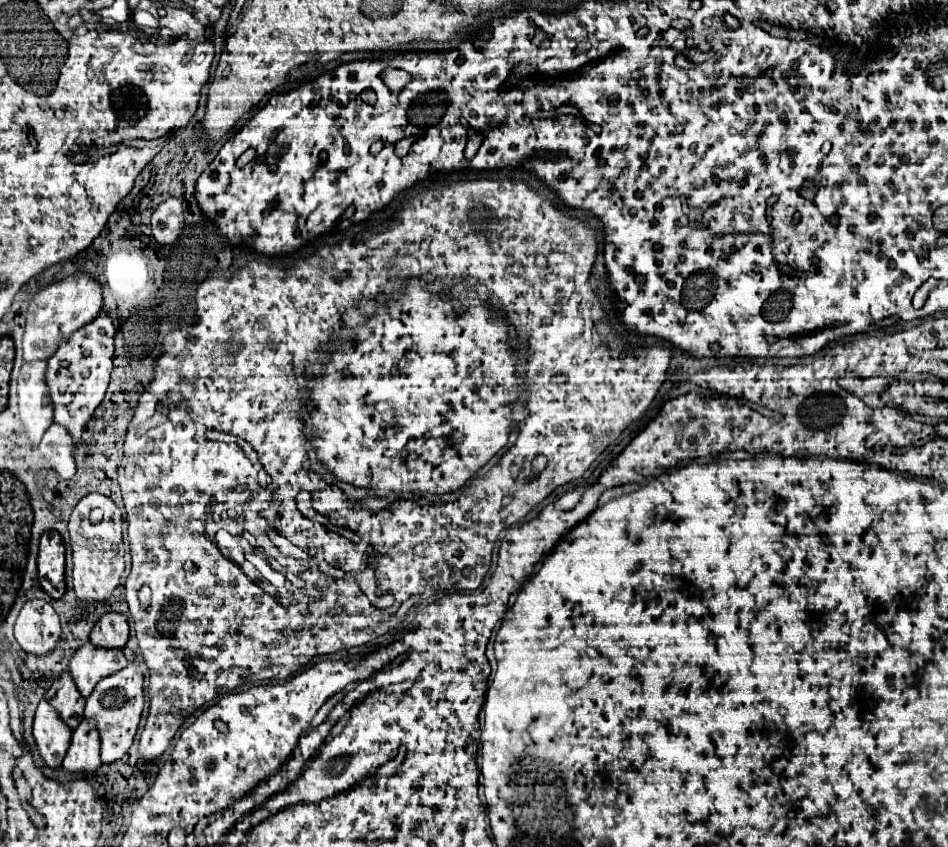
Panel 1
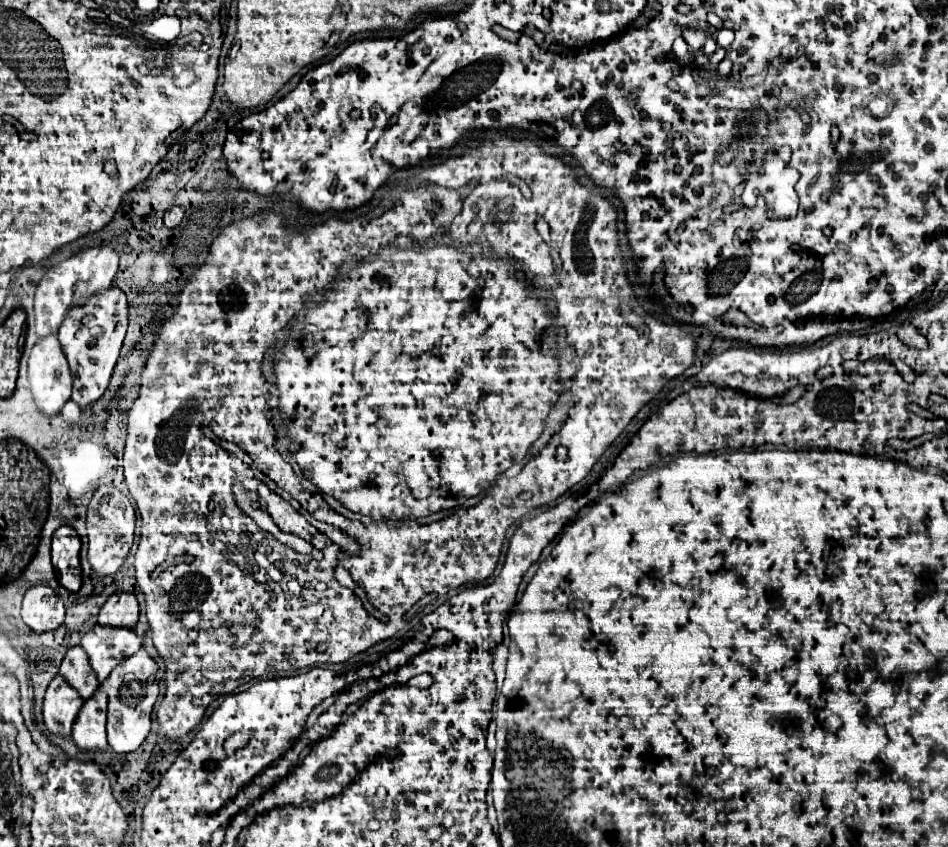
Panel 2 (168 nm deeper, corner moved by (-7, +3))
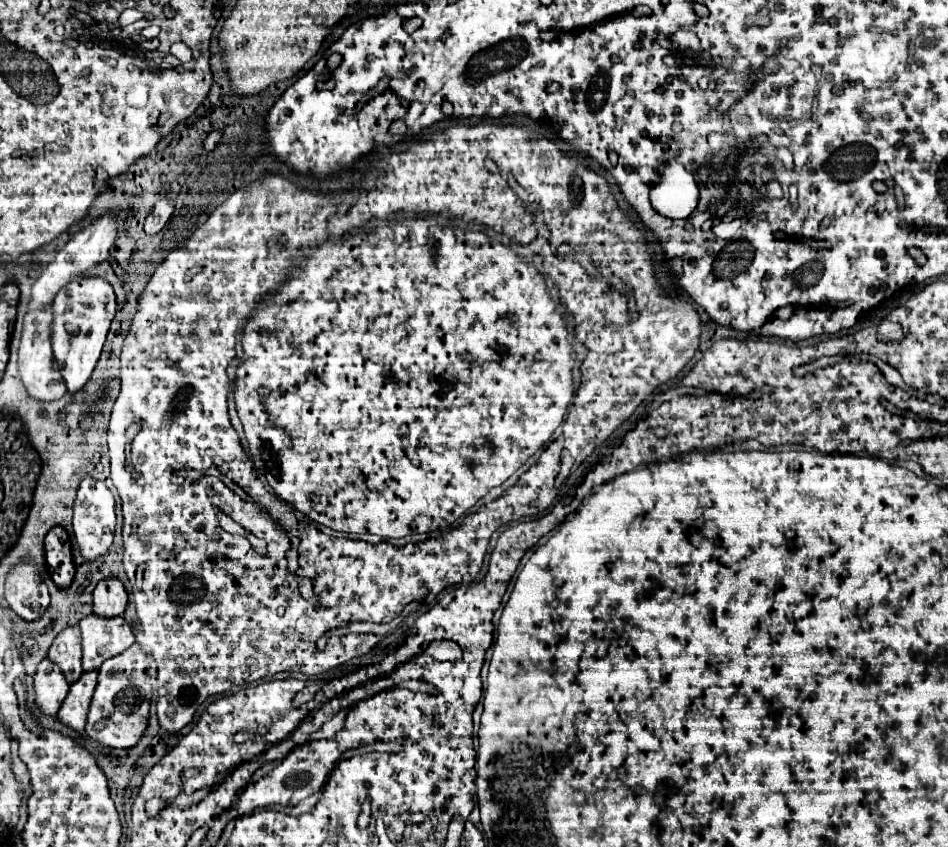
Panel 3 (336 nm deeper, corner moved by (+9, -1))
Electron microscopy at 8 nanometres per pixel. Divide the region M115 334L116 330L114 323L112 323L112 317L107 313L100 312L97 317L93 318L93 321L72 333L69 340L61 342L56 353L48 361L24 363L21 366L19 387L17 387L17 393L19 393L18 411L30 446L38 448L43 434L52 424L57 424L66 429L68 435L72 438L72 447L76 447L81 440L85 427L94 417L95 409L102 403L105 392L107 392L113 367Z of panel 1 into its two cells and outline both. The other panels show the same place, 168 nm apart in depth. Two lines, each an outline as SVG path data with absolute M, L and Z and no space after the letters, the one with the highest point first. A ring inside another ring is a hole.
M100 312L93 321L72 333L69 340L61 342L56 353L46 361L45 379L54 412L53 424L66 429L72 438L72 447L81 440L85 427L107 392L113 367L115 334L112 317Z
M47 362L24 363L19 375L19 415L30 446L38 448L43 434L53 424L53 407L45 372Z

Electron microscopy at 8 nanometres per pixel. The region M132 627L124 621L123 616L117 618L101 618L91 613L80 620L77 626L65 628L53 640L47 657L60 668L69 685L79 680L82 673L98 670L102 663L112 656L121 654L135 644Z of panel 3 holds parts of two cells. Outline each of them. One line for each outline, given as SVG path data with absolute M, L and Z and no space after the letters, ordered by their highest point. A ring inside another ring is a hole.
M91 613L80 620L77 629L83 673L98 670L105 660L135 644L132 627L123 616L101 618Z
M77 626L65 628L53 640L48 659L60 668L66 682L74 684L82 676L81 645Z

